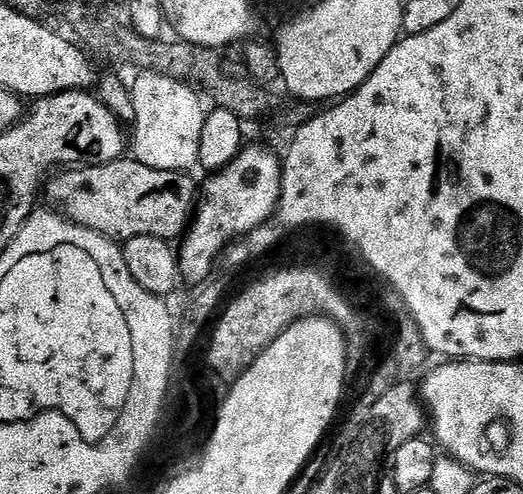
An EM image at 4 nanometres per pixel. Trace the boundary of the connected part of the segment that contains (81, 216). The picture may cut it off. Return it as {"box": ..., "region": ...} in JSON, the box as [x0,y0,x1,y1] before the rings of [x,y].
{"box":[46,159,198,243],"region":[[[135,159],[68,167],[57,173],[60,174],[46,185],[52,204],[49,206],[77,225],[120,243],[138,235],[150,235],[169,243],[175,242],[175,237],[183,238],[198,201],[198,185],[188,178],[191,176],[187,172],[160,171]]]}

